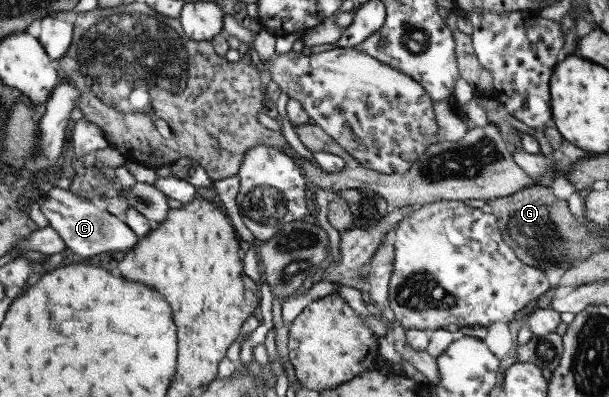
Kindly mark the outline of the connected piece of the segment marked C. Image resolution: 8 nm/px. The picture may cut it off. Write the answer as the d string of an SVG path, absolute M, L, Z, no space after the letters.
M56 185L41 192L38 202L41 213L47 219L47 225L59 234L67 248L83 259L89 259L100 253L113 253L113 251L127 253L139 240L125 222L107 212L101 204L75 196Z

